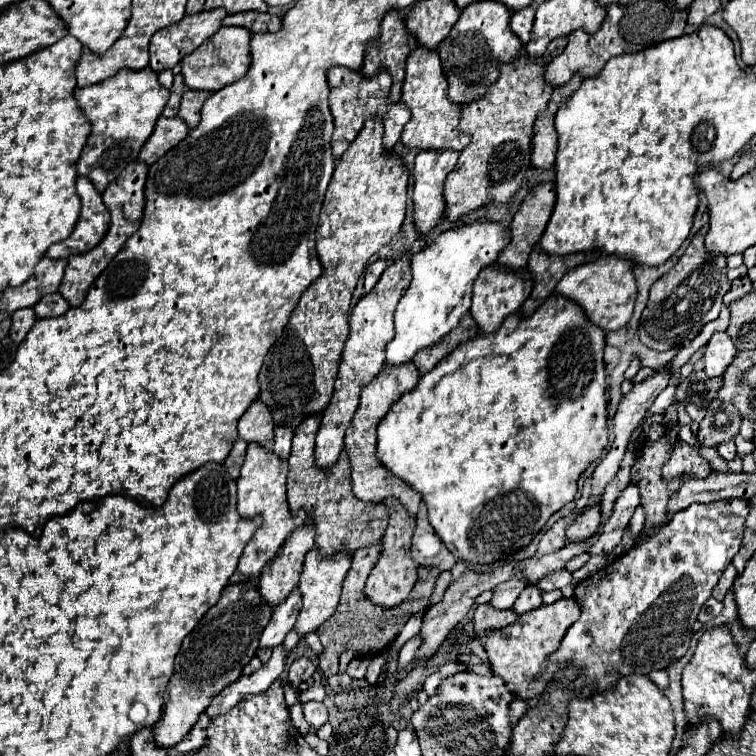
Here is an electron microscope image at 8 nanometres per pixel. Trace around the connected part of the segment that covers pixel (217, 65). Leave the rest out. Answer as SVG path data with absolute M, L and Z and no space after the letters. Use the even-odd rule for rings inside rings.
M220 27L216 35L206 39L196 51L182 59L182 75L188 89L204 89L204 91L218 91L242 75L246 75L250 67L250 37L252 33L244 27Z

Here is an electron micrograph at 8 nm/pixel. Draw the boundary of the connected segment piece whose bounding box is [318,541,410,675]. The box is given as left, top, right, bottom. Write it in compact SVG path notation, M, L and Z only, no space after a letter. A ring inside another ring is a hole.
M379 541L375 544L366 545L362 549L358 549L354 553L354 561L352 567L344 579L344 587L342 587L342 595L340 595L340 603L336 613L318 629L320 641L324 645L324 653L318 657L318 667L324 675L336 675L338 673L338 657L348 649L354 647L362 653L378 653L382 649L386 649L396 635L400 633L400 629L404 627L404 619L406 613L404 605L394 607L394 609L382 609L370 603L370 599L366 599L364 595L364 585L366 579L377 563L380 553L382 551L382 542Z

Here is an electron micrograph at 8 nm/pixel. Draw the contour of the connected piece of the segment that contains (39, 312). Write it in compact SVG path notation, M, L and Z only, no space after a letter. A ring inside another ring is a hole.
M52 293L52 295L46 295L44 299L40 299L40 301L36 303L34 313L36 313L36 317L40 317L40 319L48 319L48 317L64 315L68 309L70 309L68 301L66 301L60 293Z

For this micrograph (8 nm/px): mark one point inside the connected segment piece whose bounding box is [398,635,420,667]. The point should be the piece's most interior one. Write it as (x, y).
(408, 651)

